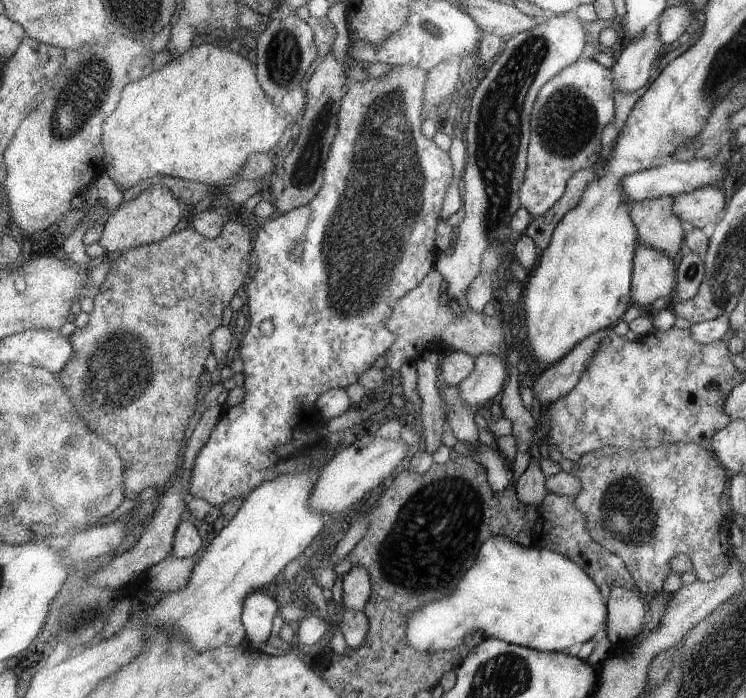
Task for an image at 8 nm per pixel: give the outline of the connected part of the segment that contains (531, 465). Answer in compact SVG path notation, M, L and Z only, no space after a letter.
M535 458L529 459L525 472L516 479L517 484L514 490L518 499L522 503L531 504L531 506L538 509L541 502L543 502L543 498L545 498L545 494L547 494L544 488L545 480L546 478L540 470L539 461Z

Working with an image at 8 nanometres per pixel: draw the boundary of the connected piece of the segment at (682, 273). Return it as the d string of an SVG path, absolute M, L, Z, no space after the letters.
M683 251L677 261L677 285L674 301L689 300L698 293L698 287L705 277L705 260L701 255Z

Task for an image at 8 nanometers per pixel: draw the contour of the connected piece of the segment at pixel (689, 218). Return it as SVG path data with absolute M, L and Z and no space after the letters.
M712 185L699 186L699 188L691 190L691 192L677 194L677 196L673 196L672 198L674 205L671 206L671 211L675 218L687 222L687 224L697 229L702 229L709 222L715 223L717 214L723 212L723 206L725 206L723 194L717 188L713 188Z

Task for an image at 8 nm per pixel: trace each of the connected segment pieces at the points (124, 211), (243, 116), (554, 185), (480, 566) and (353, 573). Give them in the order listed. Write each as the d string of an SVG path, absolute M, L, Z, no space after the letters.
M158 181L141 191L140 194L129 202L118 205L103 223L103 231L99 245L105 252L121 252L134 249L149 243L155 243L165 236L169 236L173 226L179 222L179 204L171 196L171 192Z
M201 39L197 40L188 50L185 50L180 56L173 58L165 66L159 70L151 70L146 76L138 80L129 82L123 86L121 92L121 100L118 102L118 108L114 113L109 114L101 124L101 145L103 146L103 164L104 173L109 176L117 186L123 186L124 189L129 189L137 184L137 182L153 176L170 176L171 178L179 178L189 184L201 183L209 184L212 182L221 182L229 176L236 176L237 170L242 169L243 162L246 161L249 154L267 153L275 148L277 138L281 136L281 132L285 130L283 118L273 110L273 102L271 98L263 92L263 88L259 86L251 64L244 57L237 56L235 44L228 48L219 47L214 40Z
M578 60L565 66L559 74L542 87L534 102L533 112L530 114L530 143L527 150L526 178L519 186L519 202L529 214L530 219L546 213L548 209L566 190L566 183L573 172L581 169L591 169L593 162L599 156L599 138L601 130L609 120L613 120L613 86L611 86L610 68L597 64L595 60Z
M501 535L490 538L482 544L477 560L467 570L467 578L459 582L459 590L447 598L429 602L407 616L407 642L421 652L451 650L461 644L463 636L473 630L483 630L485 636L501 639L505 643L523 646L547 653L561 653L573 644L582 644L593 636L603 634L609 612L602 592L594 580L577 564L547 548L523 547L521 544Z
M352 566L349 572L345 572L342 578L342 607L344 610L359 612L369 600L370 582L361 566Z

